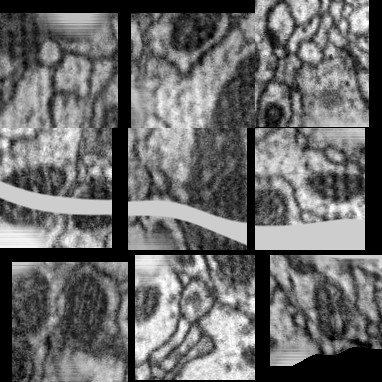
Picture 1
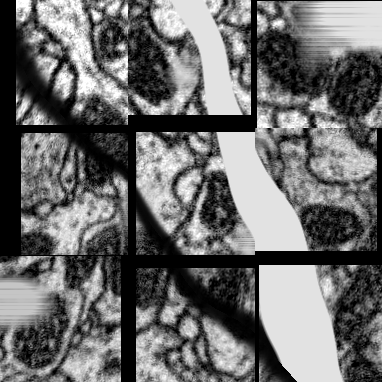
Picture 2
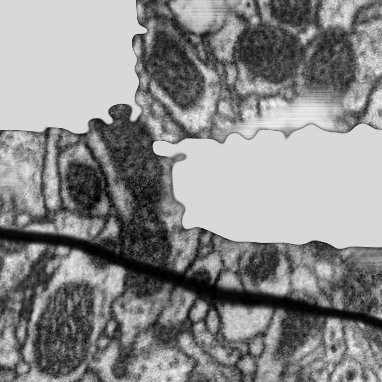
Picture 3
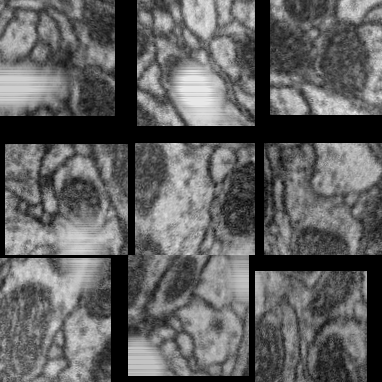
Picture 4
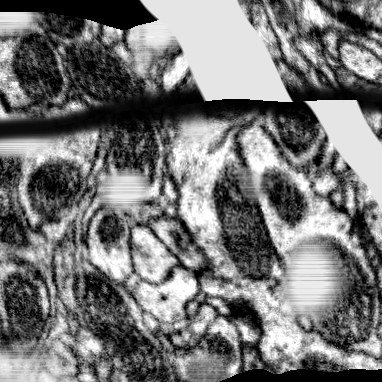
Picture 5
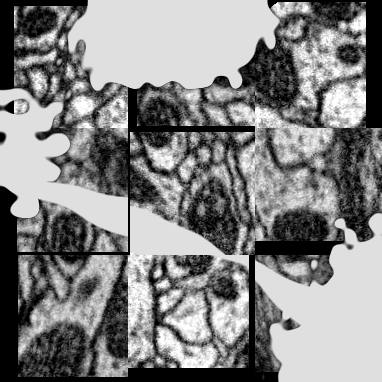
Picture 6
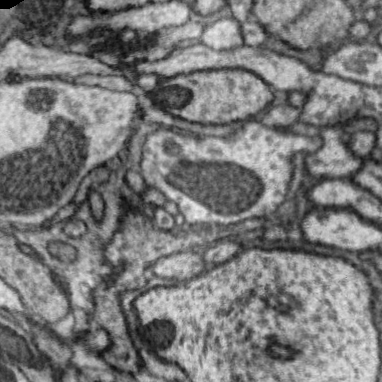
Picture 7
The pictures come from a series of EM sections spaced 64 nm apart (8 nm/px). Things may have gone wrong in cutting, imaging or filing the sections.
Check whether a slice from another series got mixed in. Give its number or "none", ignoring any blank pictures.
7

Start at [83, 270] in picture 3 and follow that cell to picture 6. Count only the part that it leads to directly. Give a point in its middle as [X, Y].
[54, 352]

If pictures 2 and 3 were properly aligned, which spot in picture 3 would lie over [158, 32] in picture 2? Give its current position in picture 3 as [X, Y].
[179, 23]

